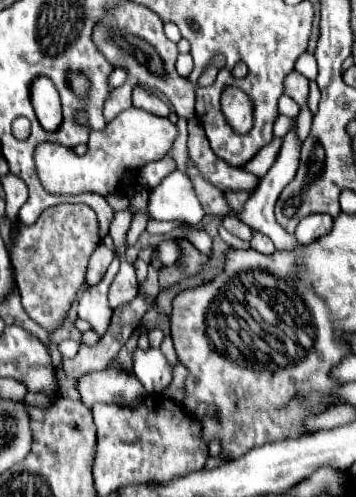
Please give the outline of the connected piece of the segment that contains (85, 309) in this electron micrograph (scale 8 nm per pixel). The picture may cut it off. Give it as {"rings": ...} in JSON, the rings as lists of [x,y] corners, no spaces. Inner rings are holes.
{"rings":[[[116,254],[114,262],[110,264],[102,282],[86,288],[78,302],[78,318],[86,316],[86,322],[90,322],[94,326],[94,332],[98,336],[102,336],[106,332],[110,318],[112,318],[112,308],[108,304],[108,288],[110,288],[114,276],[118,274],[118,266],[120,264],[118,264],[118,254]]]}

